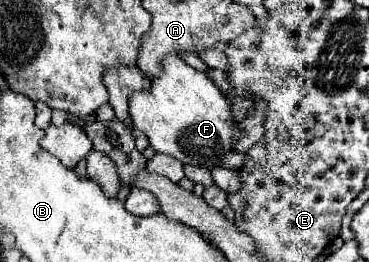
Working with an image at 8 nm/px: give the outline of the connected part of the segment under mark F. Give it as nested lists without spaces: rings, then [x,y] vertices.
[[[177,55],[163,59],[161,75],[151,81],[147,91],[131,93],[129,115],[133,127],[147,135],[155,151],[175,157],[181,163],[221,159],[241,135],[237,123],[231,119],[227,97],[213,85],[207,73],[189,67]]]

